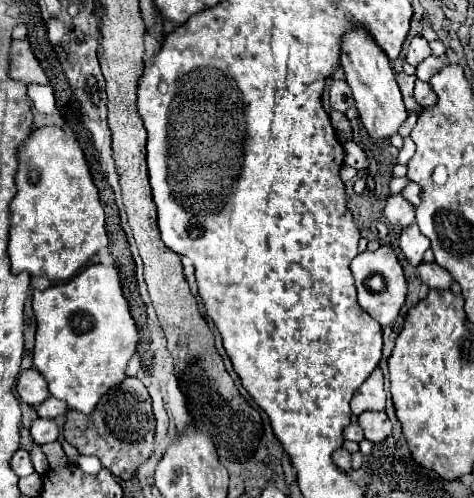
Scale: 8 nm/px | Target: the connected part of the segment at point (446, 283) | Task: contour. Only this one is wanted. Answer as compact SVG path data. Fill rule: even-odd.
M421 262L419 264L419 274L421 274L421 280L429 286L429 288L437 288L437 290L443 290L443 288L449 288L453 278L447 270L443 270L437 262L433 264L427 264L427 262Z

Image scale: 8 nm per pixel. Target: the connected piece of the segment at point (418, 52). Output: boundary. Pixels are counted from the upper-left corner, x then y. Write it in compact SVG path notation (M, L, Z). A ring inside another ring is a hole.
M415 36L409 44L409 50L407 50L407 62L411 66L417 66L421 60L425 60L427 56L431 56L431 48L427 44L427 40L423 36Z

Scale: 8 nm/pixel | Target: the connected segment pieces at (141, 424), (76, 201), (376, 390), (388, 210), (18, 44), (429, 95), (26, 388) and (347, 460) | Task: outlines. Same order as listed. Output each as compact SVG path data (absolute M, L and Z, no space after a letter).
M125 378L119 386L109 390L109 398L97 406L97 416L85 416L69 410L63 436L79 454L93 454L101 464L113 472L115 478L131 480L135 470L151 456L155 434L155 416L151 410L151 396L139 378Z
M43 126L31 132L29 140L19 146L19 168L15 174L17 194L9 204L9 262L11 272L29 272L31 276L47 276L53 282L69 280L79 274L81 268L107 246L107 234L103 226L103 206L99 190L93 184L89 166L75 138L65 138L65 132L57 126Z
M379 366L373 370L371 378L359 386L351 404L353 404L351 410L353 410L355 416L359 416L361 412L367 412L367 410L385 410L383 372L381 372Z
M401 194L389 196L387 198L387 206L385 206L385 218L389 224L399 226L399 228L407 228L411 224L415 224L415 208L409 206L409 202L405 202L401 198Z
M13 40L9 50L9 76L23 84L47 84L47 76L33 56L27 40Z
M421 80L415 82L415 100L419 106L433 106L437 102L431 86L427 82L421 82Z
M35 368L23 370L17 378L17 394L21 396L23 402L27 402L31 406L39 406L41 402L45 402L49 398L47 382Z
M345 448L337 450L337 454L333 454L333 460L335 460L335 464L337 464L343 472L353 472L353 468L351 468L351 454L349 454Z

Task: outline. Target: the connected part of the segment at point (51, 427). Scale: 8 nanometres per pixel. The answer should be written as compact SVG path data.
M37 418L33 424L31 424L31 438L35 444L43 446L43 444L49 444L49 442L55 442L57 440L57 426L53 420L49 418Z

